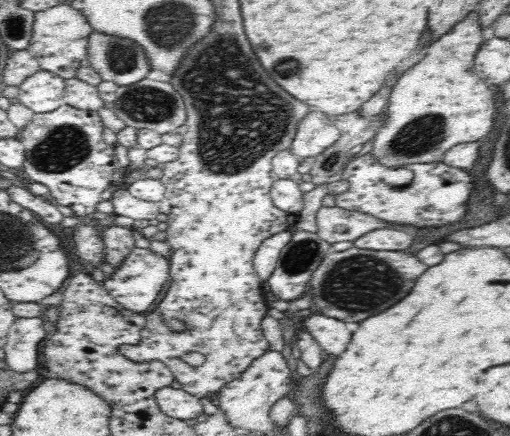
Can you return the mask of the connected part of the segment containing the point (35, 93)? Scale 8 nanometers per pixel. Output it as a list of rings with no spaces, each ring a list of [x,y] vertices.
[[[40,70],[19,84],[16,102],[36,113],[53,112],[66,104],[64,86],[66,79],[53,72]]]

